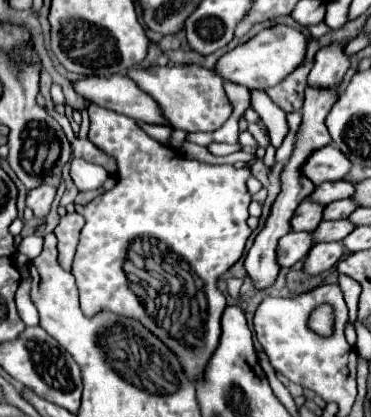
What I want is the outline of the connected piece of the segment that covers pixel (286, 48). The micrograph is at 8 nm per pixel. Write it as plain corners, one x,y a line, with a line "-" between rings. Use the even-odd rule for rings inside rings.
275,24
267,30
261,30
251,40
239,44
231,52
227,52
225,56
221,56
215,70
225,80
243,84
249,90
255,90
255,88
267,90
267,88
275,86
277,82
285,80
297,66
303,64
305,54
307,54
307,44
309,44
309,36
305,32
291,28
291,26
285,26
285,24

